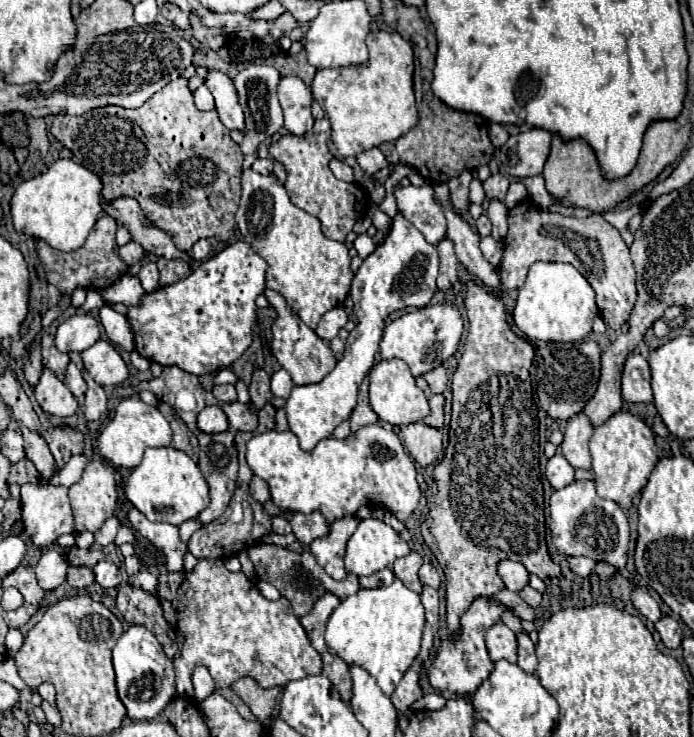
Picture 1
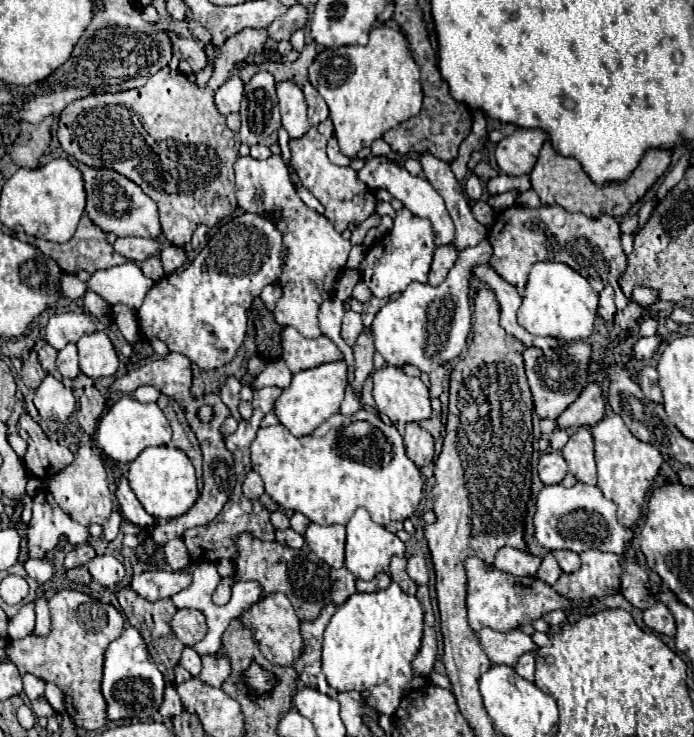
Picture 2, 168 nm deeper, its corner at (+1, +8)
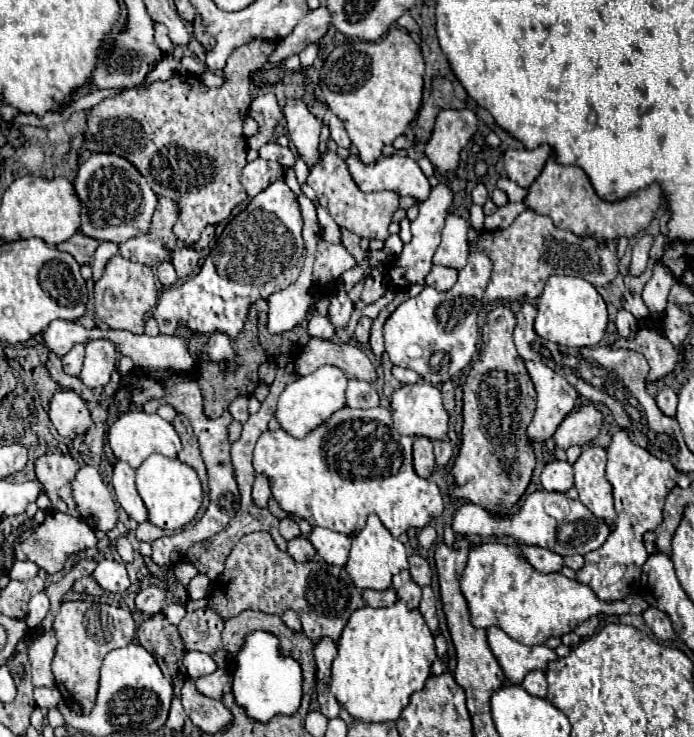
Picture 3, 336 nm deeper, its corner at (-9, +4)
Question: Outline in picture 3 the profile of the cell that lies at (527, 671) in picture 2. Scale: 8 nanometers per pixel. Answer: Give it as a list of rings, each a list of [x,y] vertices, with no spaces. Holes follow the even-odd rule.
[[[532,670],[524,682],[522,682],[522,688],[526,688],[530,694],[534,696],[540,696],[544,698],[546,696],[546,676],[542,670]]]

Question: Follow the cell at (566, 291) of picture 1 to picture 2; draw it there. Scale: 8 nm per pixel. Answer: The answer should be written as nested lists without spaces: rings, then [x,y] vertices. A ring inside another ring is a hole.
[[[536,262],[530,270],[524,300],[518,310],[518,322],[534,336],[552,336],[566,342],[584,340],[594,330],[598,294],[592,292],[586,278],[558,262]]]

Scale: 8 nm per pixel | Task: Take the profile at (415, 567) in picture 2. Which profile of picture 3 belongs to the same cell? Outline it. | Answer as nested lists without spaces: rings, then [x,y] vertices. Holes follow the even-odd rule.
[[[410,556],[410,574],[412,574],[412,580],[418,584],[418,586],[430,586],[430,580],[432,580],[432,570],[430,570],[430,564],[420,558],[420,556]]]

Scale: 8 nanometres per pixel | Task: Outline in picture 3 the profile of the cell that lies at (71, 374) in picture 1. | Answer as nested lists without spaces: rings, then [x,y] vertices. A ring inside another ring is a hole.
[[[76,344],[64,358],[64,372],[70,376],[78,376],[82,372],[82,362],[84,362],[84,344]]]

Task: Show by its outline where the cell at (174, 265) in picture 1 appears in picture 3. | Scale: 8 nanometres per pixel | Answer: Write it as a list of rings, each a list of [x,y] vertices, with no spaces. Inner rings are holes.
[[[178,246],[172,252],[172,264],[176,268],[178,278],[188,278],[198,266],[198,252],[190,246]]]

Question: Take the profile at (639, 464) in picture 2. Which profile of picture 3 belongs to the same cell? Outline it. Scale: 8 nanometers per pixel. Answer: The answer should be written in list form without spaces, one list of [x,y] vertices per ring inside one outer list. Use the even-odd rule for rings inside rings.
[[[624,430],[612,434],[612,442],[606,448],[606,480],[612,484],[614,508],[616,508],[616,528],[612,536],[594,552],[588,552],[586,566],[576,572],[580,584],[588,584],[600,600],[622,600],[636,592],[642,576],[642,566],[648,560],[642,536],[648,530],[654,530],[662,522],[662,508],[668,492],[678,482],[678,470],[672,462],[652,456],[648,450],[636,446]]]

